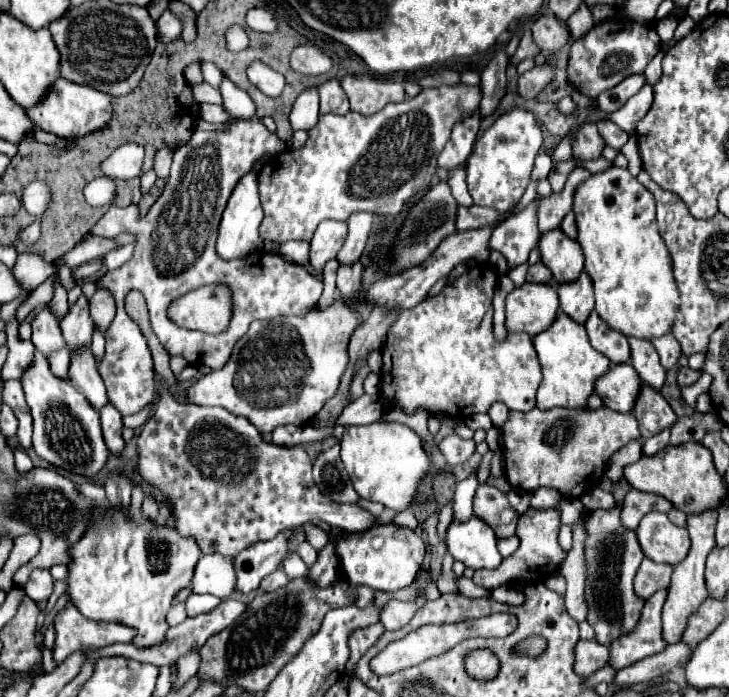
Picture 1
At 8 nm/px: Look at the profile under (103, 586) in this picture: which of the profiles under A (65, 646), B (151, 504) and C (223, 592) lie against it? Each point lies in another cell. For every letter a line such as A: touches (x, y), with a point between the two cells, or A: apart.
A: touches (103, 621)
B: touches (149, 518)
C: touches (194, 569)

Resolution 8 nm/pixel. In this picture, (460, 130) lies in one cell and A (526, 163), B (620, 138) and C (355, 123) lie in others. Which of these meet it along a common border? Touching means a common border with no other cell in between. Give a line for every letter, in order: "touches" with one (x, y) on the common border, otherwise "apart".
A: touches (470, 152)
B: apart
C: touches (450, 133)

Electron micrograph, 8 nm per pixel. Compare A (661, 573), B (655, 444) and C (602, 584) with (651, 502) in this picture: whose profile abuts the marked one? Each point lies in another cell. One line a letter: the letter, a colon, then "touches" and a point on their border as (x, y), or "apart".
A: apart
B: apart
C: touches (621, 522)

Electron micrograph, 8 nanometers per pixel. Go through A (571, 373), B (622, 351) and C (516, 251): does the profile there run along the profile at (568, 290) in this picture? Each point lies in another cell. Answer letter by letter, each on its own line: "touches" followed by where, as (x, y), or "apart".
A: touches (571, 318)
B: touches (589, 315)
C: apart

